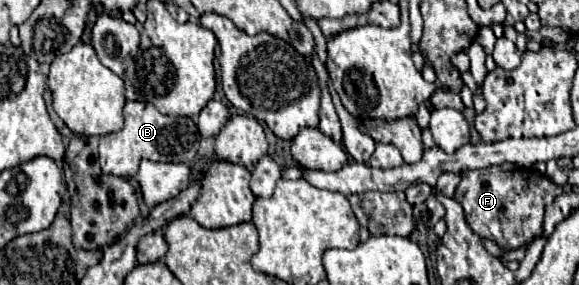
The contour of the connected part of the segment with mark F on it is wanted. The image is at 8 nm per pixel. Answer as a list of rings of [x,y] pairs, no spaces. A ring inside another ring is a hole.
[[[486,167],[478,171],[464,171],[460,175],[462,181],[456,187],[454,199],[458,199],[464,207],[468,225],[480,237],[494,239],[504,251],[528,245],[542,231],[546,203],[550,203],[554,195],[562,193],[562,187],[552,183],[546,175],[540,175],[536,169],[528,169],[528,173],[524,169],[514,169],[512,173],[506,173],[500,167]],[[492,223],[500,225],[498,231],[490,229]]]

